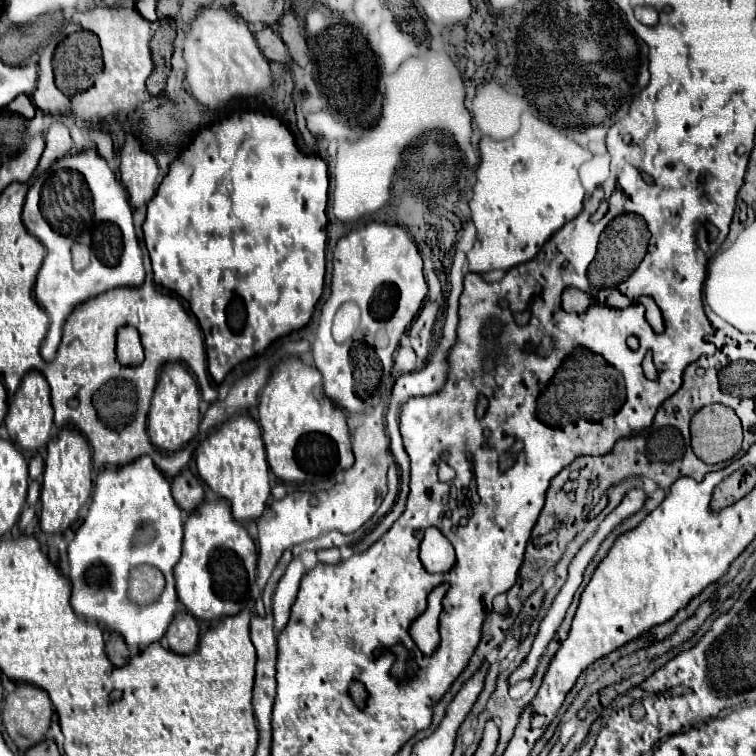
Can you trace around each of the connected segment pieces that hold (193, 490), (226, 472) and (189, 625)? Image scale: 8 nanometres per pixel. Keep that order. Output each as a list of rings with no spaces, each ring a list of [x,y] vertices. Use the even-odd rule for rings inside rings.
[[[183,470],[181,474],[177,474],[173,478],[171,492],[173,492],[173,498],[179,504],[179,508],[185,512],[193,512],[205,498],[203,482],[189,470]]]
[[[235,416],[233,420],[221,424],[199,444],[195,450],[195,462],[201,480],[223,500],[231,502],[231,514],[237,522],[243,524],[257,520],[263,514],[271,494],[269,464],[265,458],[261,430],[251,416]]]
[[[177,614],[165,634],[169,650],[177,654],[191,654],[199,644],[199,624],[191,614]]]

